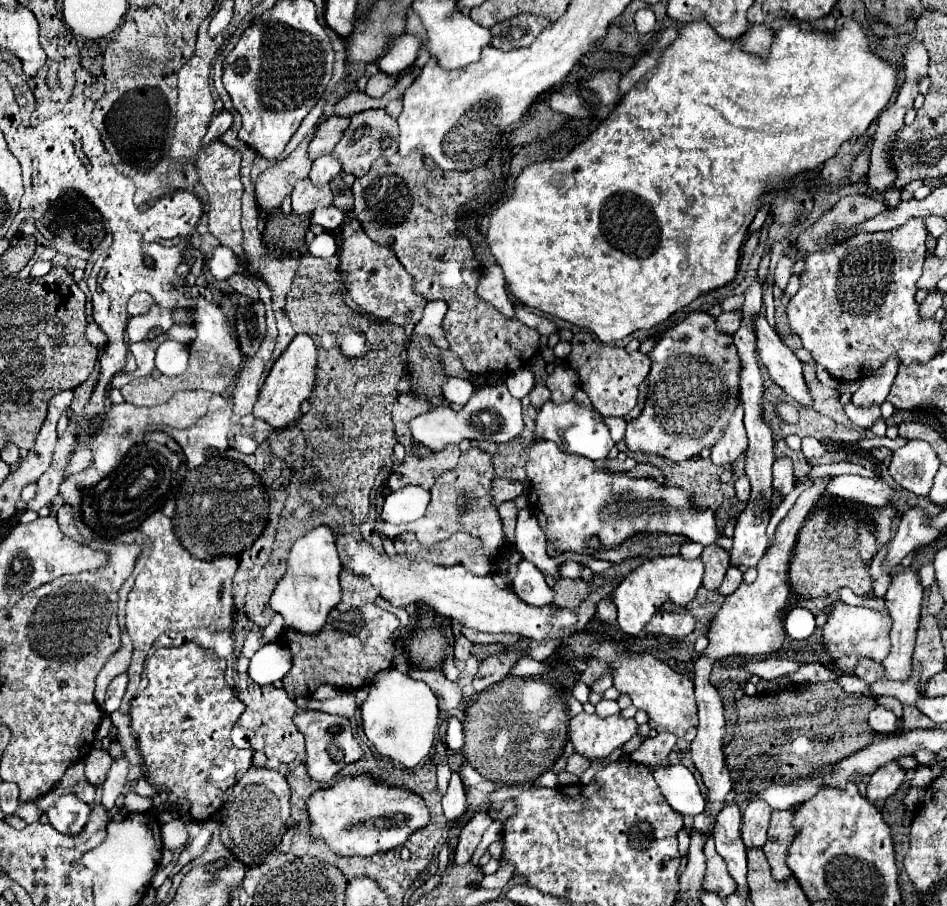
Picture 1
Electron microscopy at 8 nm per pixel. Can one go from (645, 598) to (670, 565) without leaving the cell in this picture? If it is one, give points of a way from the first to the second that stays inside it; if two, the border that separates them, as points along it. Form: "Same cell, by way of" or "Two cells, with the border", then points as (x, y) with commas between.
Same cell, by way of (642, 575)

